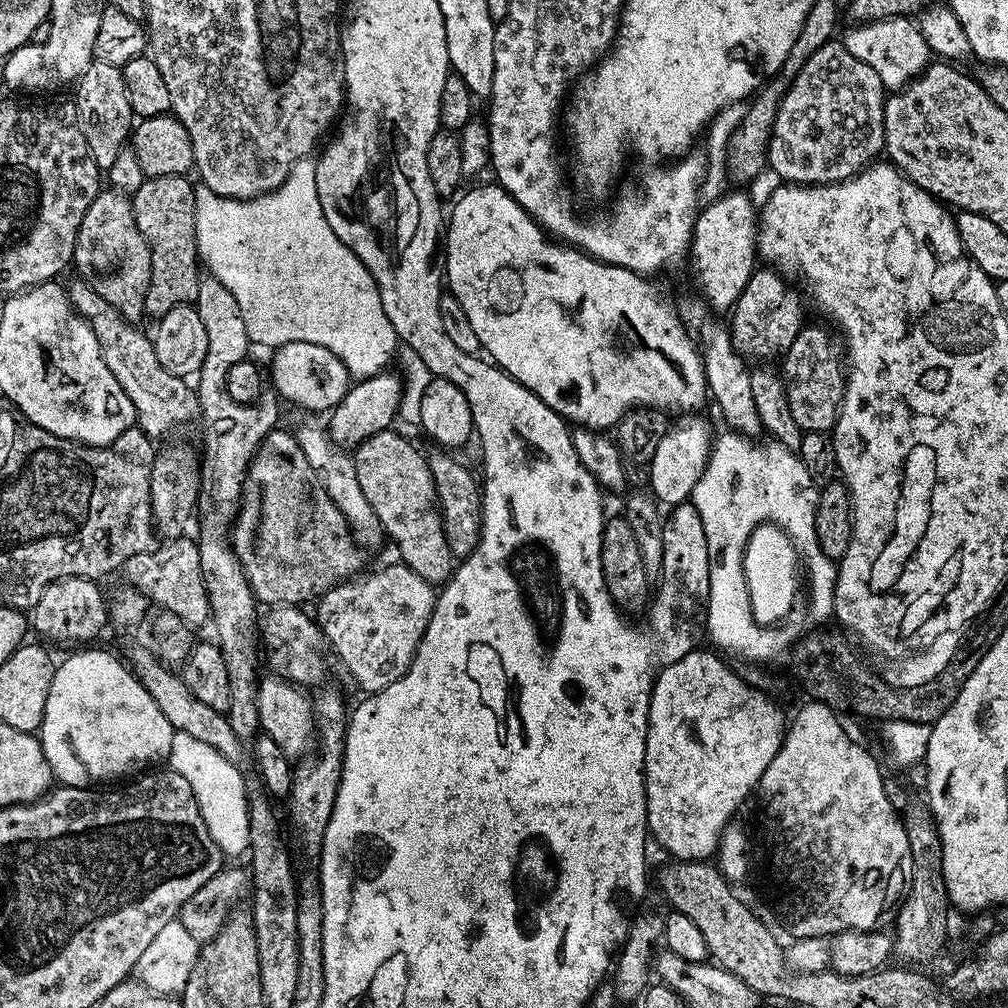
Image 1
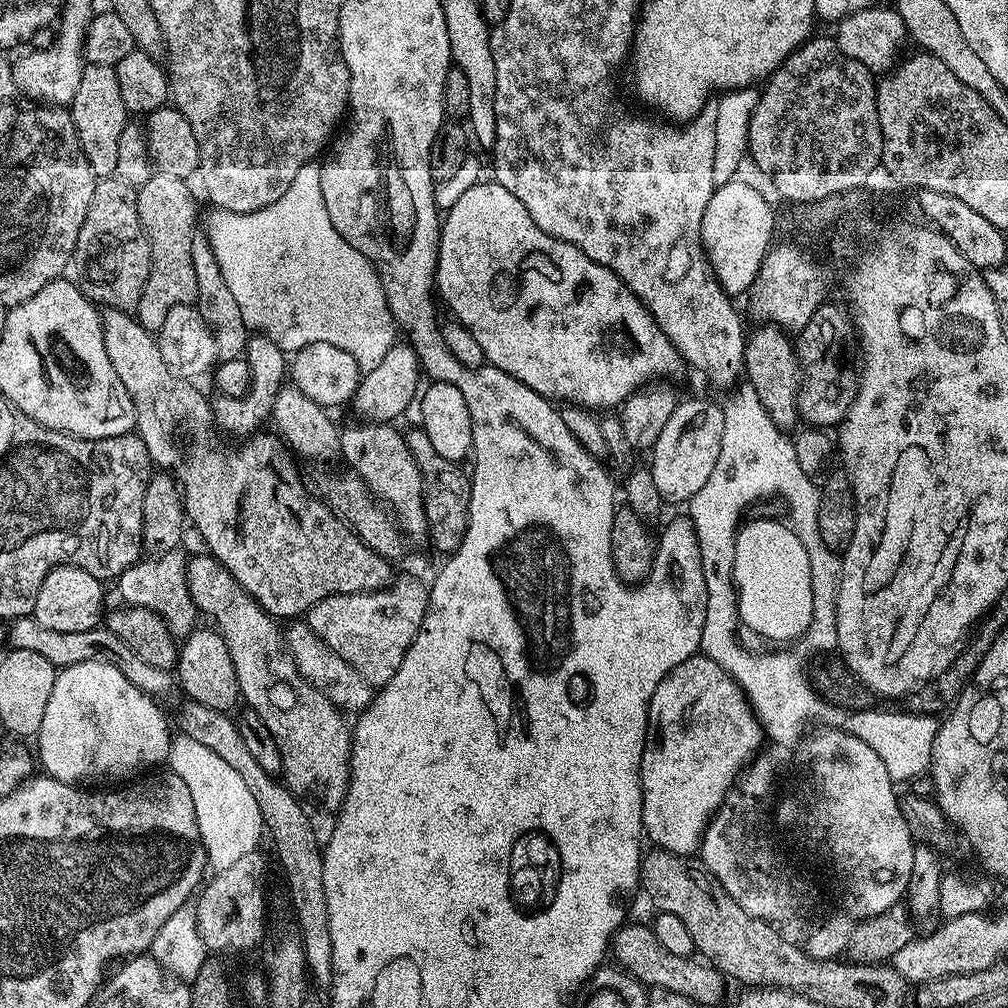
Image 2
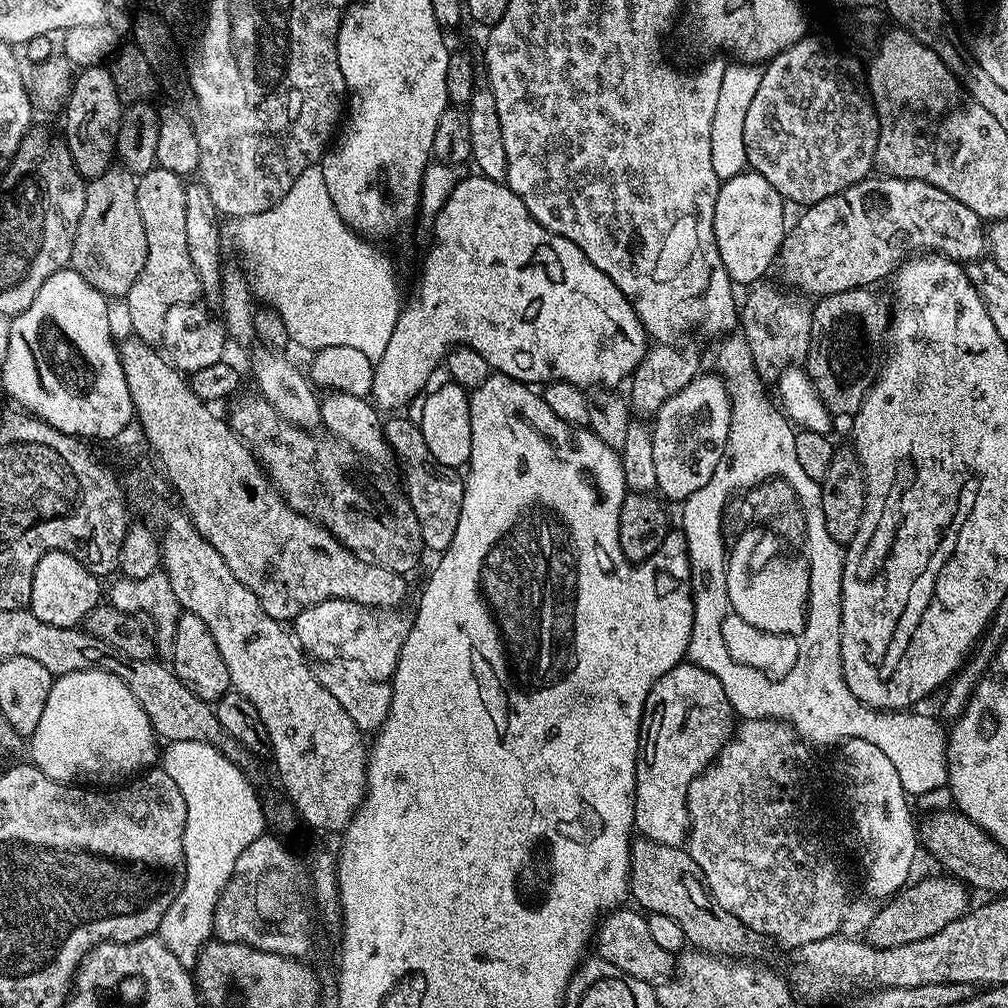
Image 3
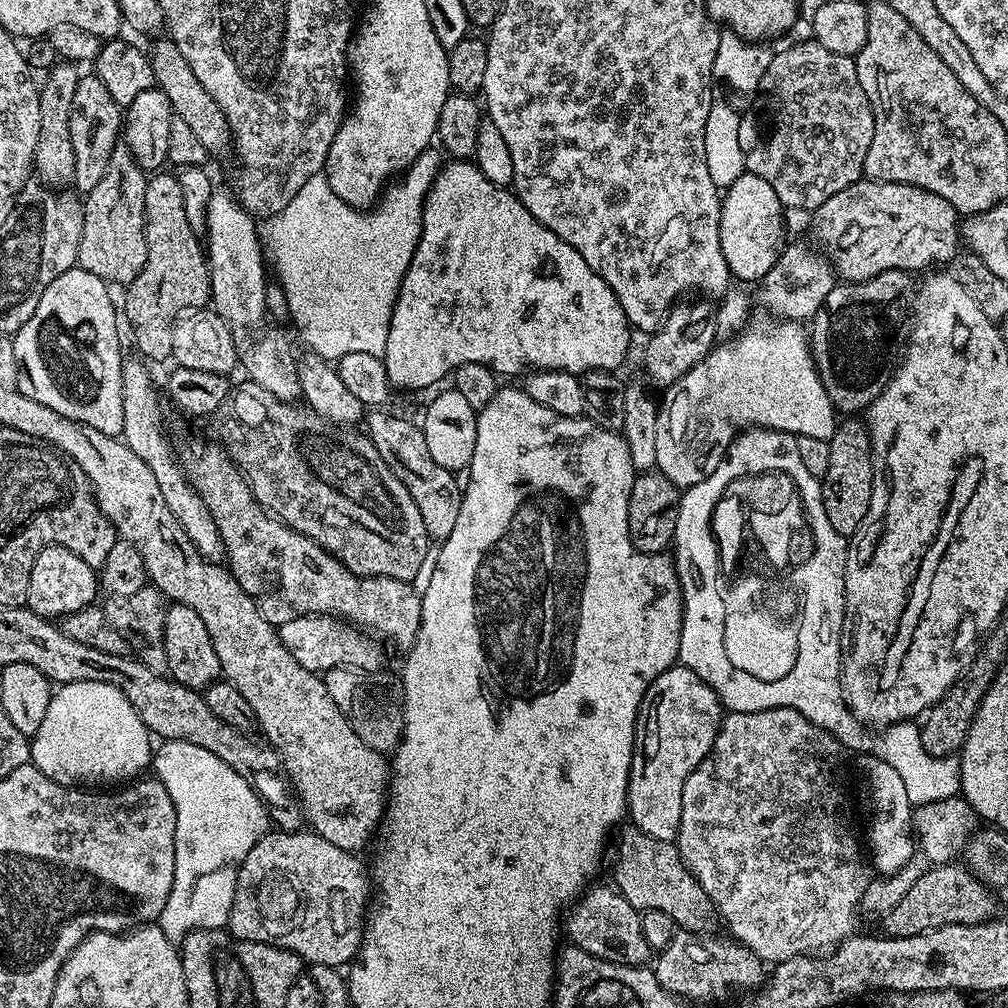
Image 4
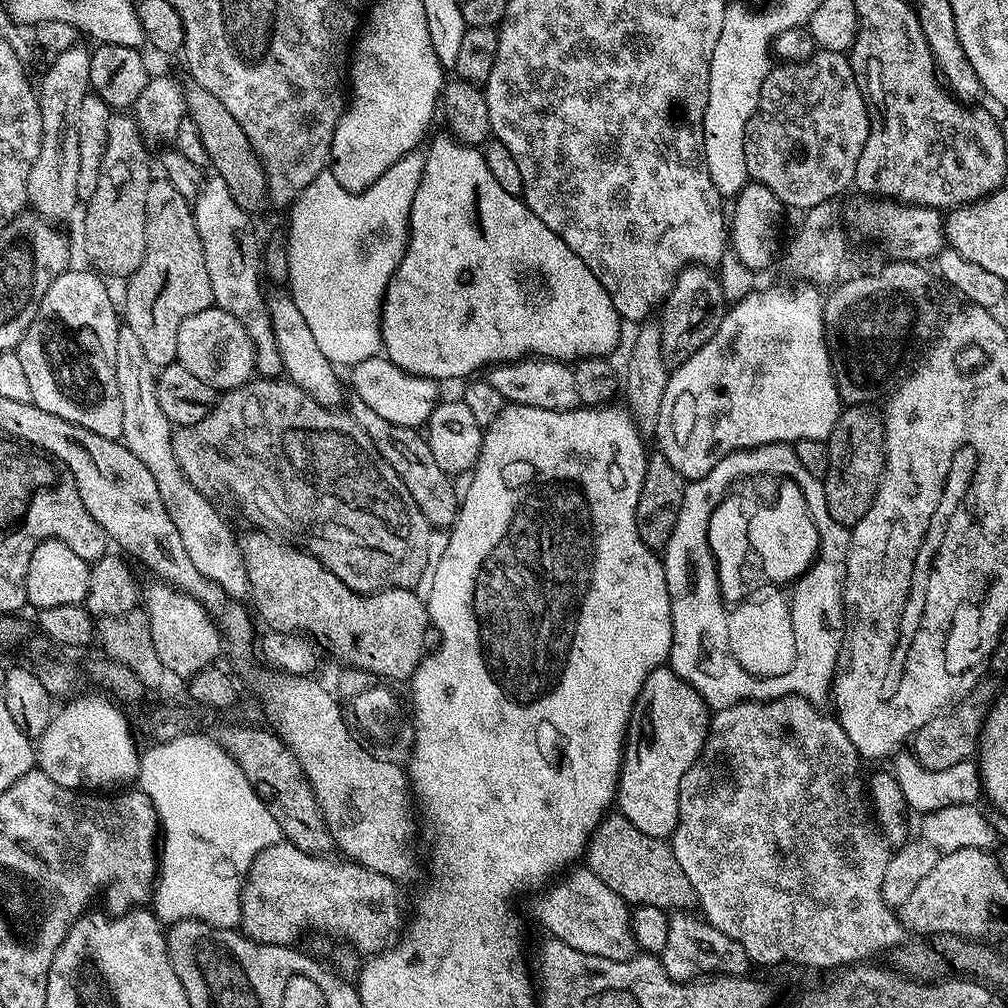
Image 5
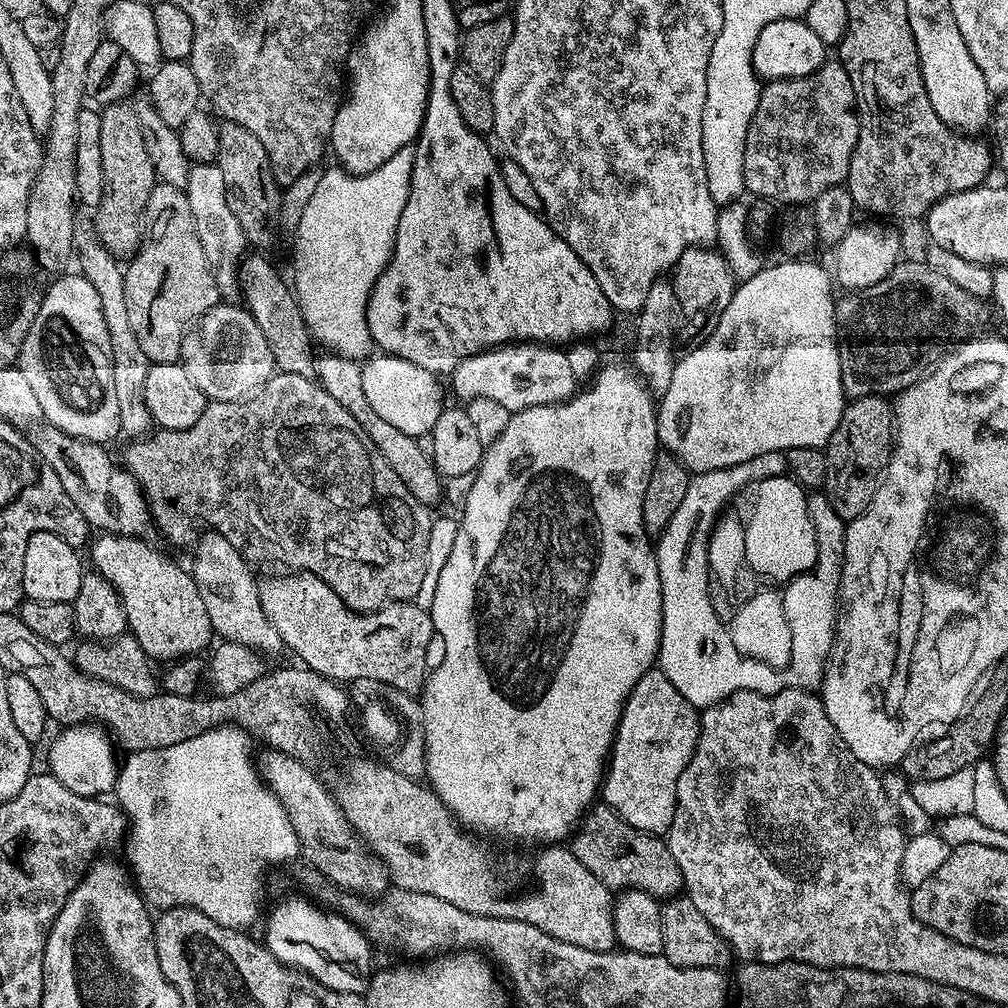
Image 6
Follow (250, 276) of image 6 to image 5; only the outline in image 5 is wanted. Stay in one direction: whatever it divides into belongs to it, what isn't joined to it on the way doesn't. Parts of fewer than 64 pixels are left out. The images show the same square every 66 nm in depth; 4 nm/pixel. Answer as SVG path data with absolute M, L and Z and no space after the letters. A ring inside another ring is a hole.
M272 290L267 293L266 299L274 342L277 343L278 354L281 355L283 375L302 390L306 390L306 394L310 394L314 402L327 408L343 405L344 390L336 377L337 369L328 361L326 354L322 354L318 342L314 342L314 334L310 326L306 326L306 318L302 318L302 310L298 310L291 292Z

